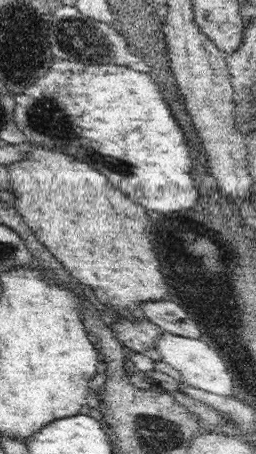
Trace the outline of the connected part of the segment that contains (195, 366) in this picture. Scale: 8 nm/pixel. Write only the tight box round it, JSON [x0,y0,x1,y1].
[157,333,234,396]

